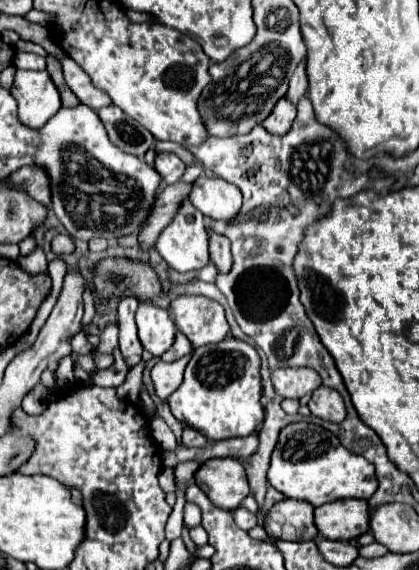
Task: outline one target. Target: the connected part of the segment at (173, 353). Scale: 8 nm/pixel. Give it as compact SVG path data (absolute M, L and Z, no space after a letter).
M176 332L176 340L174 344L160 356L164 362L172 362L172 360L178 360L180 356L186 356L192 352L192 346L188 344L188 338L182 334L182 332Z

